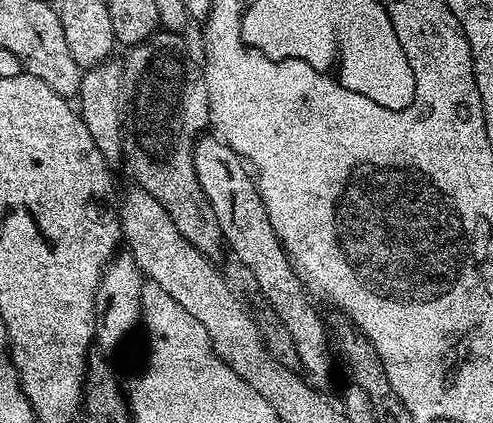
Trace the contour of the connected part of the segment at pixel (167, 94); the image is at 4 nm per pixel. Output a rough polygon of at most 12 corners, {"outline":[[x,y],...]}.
{"outline":[[180,34],[123,59],[132,182],[204,253],[223,243],[195,177],[211,123]]}

